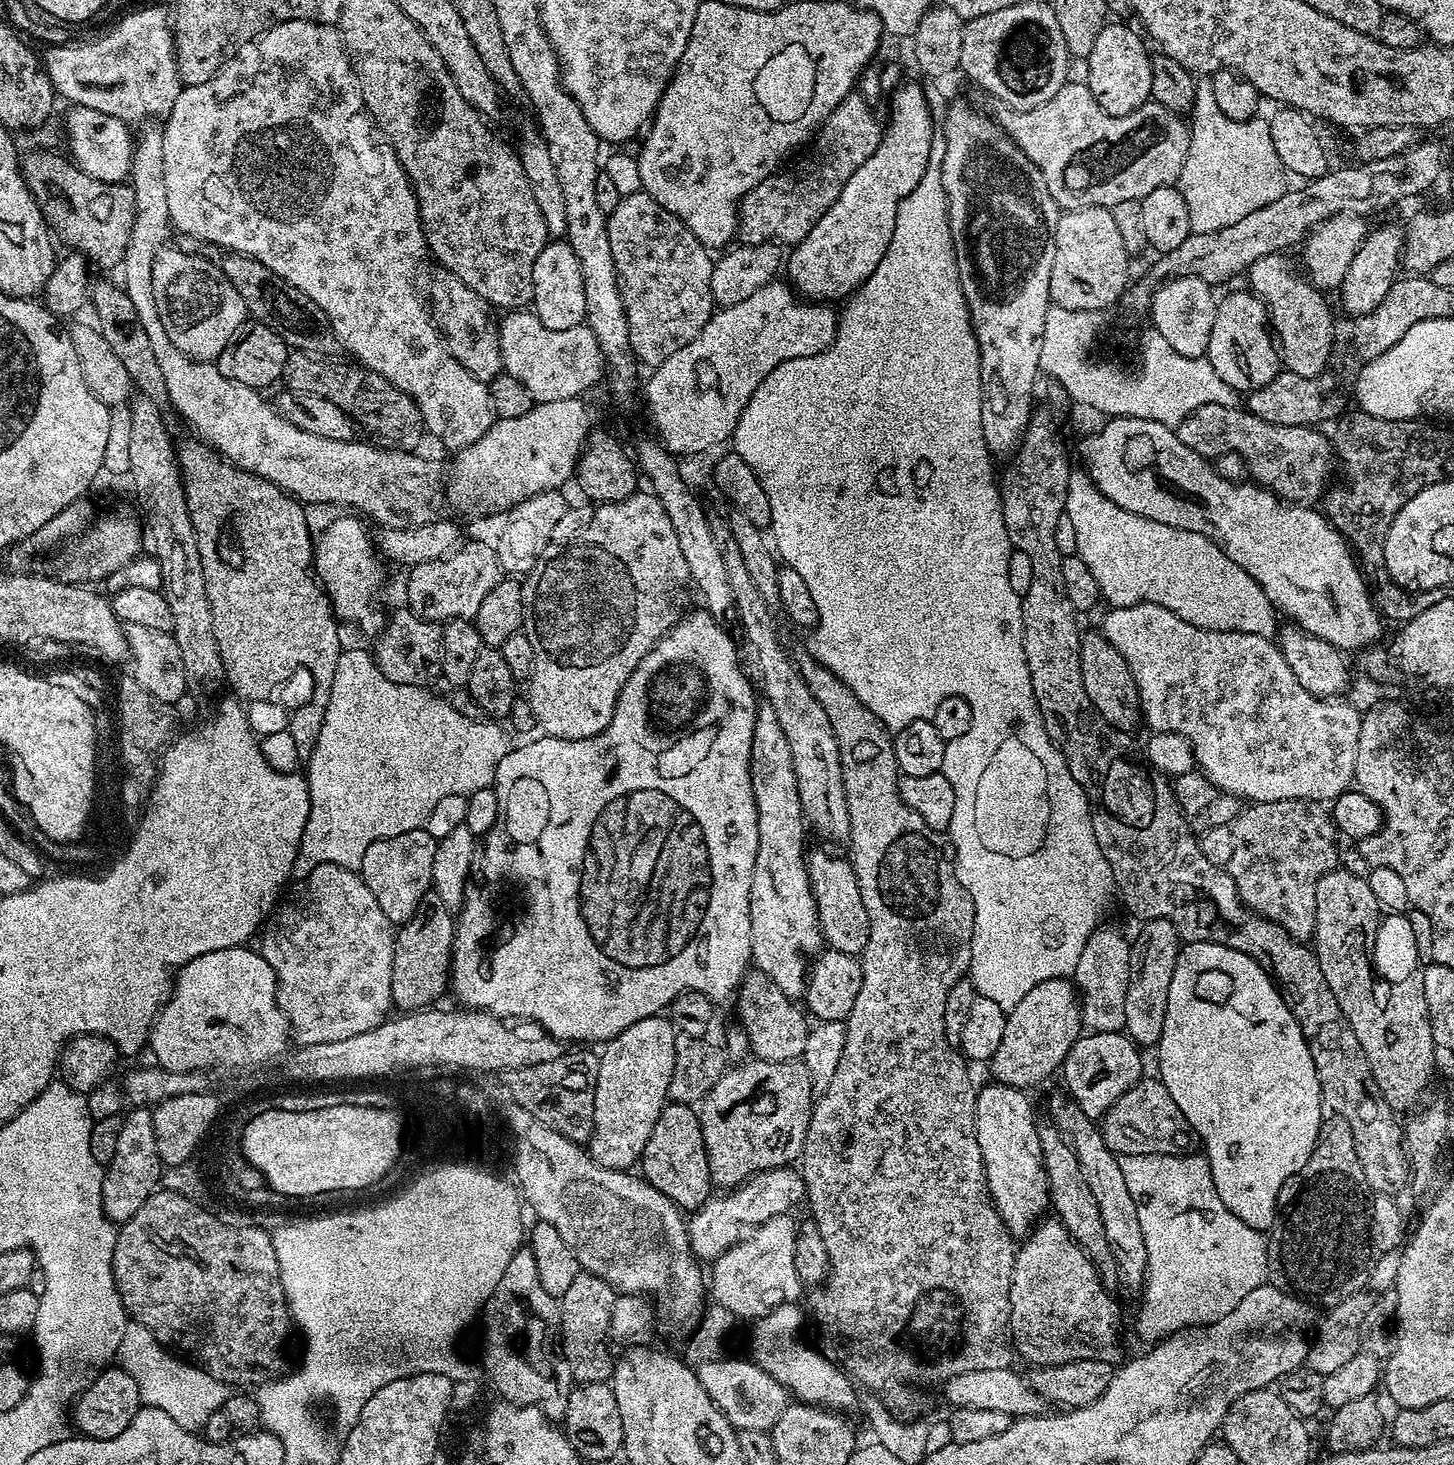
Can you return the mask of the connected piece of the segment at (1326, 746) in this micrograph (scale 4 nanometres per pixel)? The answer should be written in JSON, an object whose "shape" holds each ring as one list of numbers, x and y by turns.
{"shape":[[1157,604,1112,608,1104,616,1102,631,1114,650,1126,658,1141,697,1164,696,1163,731,1178,734,1192,745,1199,771,1221,793,1258,804,1279,800,1331,802,1353,787,1361,709,1347,704,1344,698,1320,700,1310,690,1302,690,1269,637,1199,628]]}

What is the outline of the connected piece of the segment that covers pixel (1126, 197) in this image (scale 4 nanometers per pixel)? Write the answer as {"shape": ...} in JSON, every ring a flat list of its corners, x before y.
{"shape":[[1069,82,1061,86,1058,94,1042,106,1034,106,1021,112,1012,110,1002,120,1002,127,1018,147,1040,169,1042,178,1062,210,1073,208,1111,208,1118,202,1141,200,1159,188,1173,187,1186,166,1186,154,1190,150,1192,134,1185,117,1178,112,1166,110,1166,106,1149,102,1138,106,1125,116,1111,116,1098,106,1094,94,1090,94,1087,83]]}

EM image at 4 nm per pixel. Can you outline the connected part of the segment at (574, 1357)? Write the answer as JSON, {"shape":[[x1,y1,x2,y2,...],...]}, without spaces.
{"shape":[[581,1271,578,1278,558,1297,560,1322,558,1348,564,1361,570,1366,570,1374,576,1384,602,1384,611,1381,614,1361,608,1353,608,1322,617,1293,602,1278]]}

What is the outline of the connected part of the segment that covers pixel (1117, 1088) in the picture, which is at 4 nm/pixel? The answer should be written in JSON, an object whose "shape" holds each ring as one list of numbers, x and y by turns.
{"shape":[[1088,1032,1081,1034,1070,1046,1062,1065,1067,1095,1071,1096,1078,1110,1093,1122,1099,1121,1142,1078,1144,1064,1140,1061,1141,1049,1128,1039,1124,1032]]}

